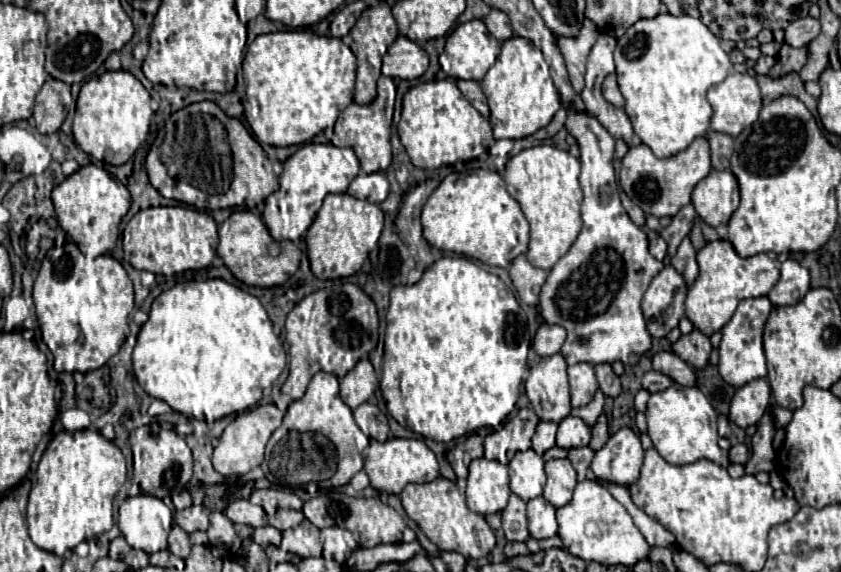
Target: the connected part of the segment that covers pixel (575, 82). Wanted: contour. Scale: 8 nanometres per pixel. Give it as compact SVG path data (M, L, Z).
M585 19L583 29L581 29L577 39L559 39L559 49L561 49L565 65L567 65L569 81L571 81L571 85L573 85L573 89L577 93L583 91L583 85L585 85L585 81L583 81L585 61L587 61L587 55L589 55L593 43L597 41L597 37L599 37L599 31L597 31L595 23Z

